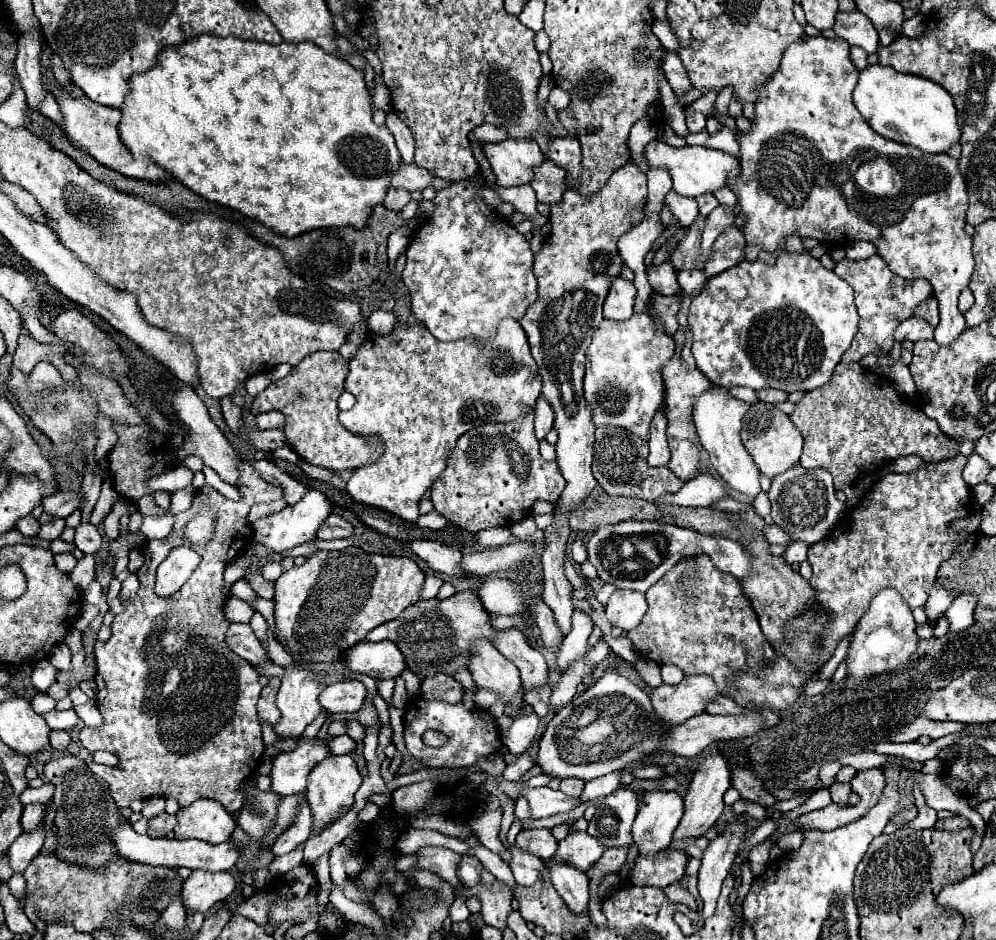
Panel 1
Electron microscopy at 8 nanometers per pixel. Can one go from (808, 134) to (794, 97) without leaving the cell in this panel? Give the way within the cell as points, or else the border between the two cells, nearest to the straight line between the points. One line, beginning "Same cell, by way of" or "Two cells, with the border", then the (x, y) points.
Same cell, by way of (804, 115)

